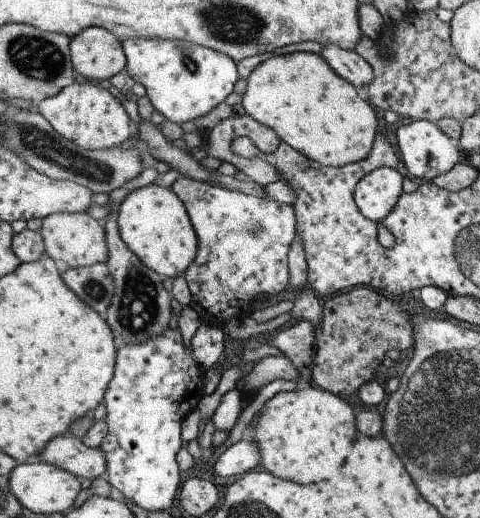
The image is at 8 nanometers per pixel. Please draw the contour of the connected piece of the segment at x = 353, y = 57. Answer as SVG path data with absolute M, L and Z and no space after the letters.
M326 43L320 54L330 68L354 88L367 87L373 81L374 73L371 65L355 50L344 50L338 45Z

